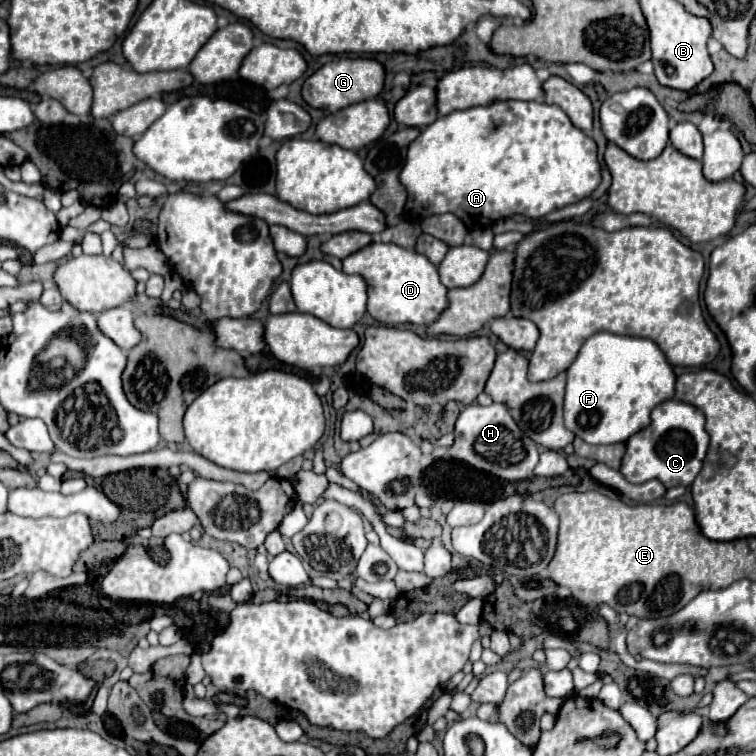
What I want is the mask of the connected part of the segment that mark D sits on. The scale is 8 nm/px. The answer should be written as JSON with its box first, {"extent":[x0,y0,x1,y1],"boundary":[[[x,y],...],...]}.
{"extent":[342,242,448,326],"boundary":[[[372,242],[370,246],[350,254],[342,260],[346,274],[360,274],[368,280],[368,312],[374,320],[396,326],[396,324],[418,324],[430,326],[448,308],[448,288],[438,278],[438,268],[416,250],[400,248],[396,244]]]}

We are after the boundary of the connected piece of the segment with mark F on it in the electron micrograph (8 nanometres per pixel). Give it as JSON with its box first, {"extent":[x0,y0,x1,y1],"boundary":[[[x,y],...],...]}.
{"extent":[564,332,676,444],"boundary":[[[598,332],[590,336],[580,348],[576,360],[568,368],[568,384],[566,384],[566,400],[564,400],[564,424],[570,432],[582,438],[588,444],[618,444],[626,442],[632,434],[640,432],[650,424],[650,412],[674,398],[676,374],[666,360],[664,352],[658,348],[654,340],[634,338],[634,336],[618,336],[610,332]]]}

